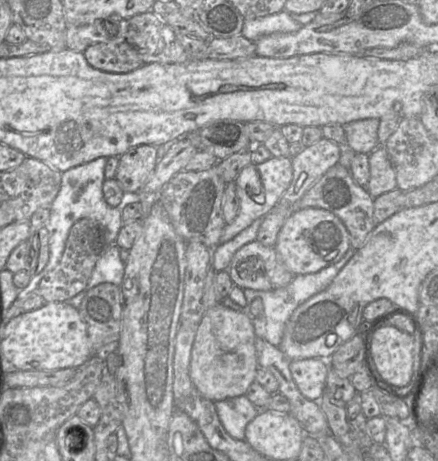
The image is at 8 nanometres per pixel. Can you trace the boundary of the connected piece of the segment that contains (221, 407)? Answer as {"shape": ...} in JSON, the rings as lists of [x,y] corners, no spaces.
{"shape":[[[245,395],[214,402],[226,432],[237,440],[245,440],[245,429],[261,411]]]}

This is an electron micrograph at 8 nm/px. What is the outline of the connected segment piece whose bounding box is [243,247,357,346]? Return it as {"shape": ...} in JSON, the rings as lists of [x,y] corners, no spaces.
{"shape":[[[350,247],[338,262],[329,265],[318,272],[295,275],[293,280],[285,287],[269,291],[253,290],[248,288],[243,289],[247,305],[256,298],[261,298],[264,305],[263,312],[260,315],[250,316],[256,337],[265,339],[272,345],[279,346],[286,323],[295,309],[312,296],[325,290],[331,284],[335,276],[355,254],[356,250],[357,249]]]}

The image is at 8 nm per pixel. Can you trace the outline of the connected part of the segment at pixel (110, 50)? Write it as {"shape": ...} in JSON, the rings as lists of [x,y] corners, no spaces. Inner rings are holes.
{"shape":[[[123,32],[114,40],[88,46],[83,53],[91,67],[103,72],[128,73],[143,65],[136,48],[127,42]]]}

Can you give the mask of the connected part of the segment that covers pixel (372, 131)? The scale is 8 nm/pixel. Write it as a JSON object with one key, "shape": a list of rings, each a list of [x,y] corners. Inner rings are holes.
{"shape":[[[366,118],[342,125],[346,133],[347,145],[356,153],[370,154],[380,146],[378,128],[380,119]]]}

